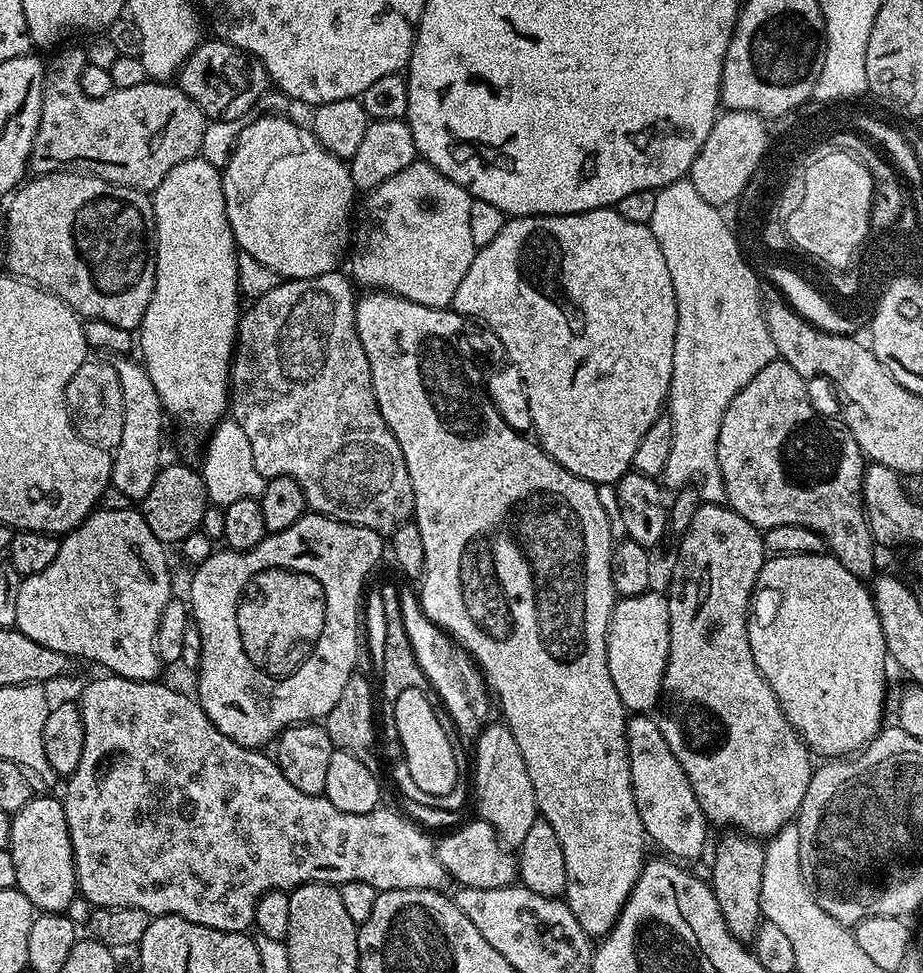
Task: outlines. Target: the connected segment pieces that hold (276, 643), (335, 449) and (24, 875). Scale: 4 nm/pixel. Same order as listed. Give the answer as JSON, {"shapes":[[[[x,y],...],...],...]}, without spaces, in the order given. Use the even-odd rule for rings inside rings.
{"shapes":[[[[272,564],[272,568],[260,568],[260,572],[268,572],[268,580],[248,580],[244,584],[244,592],[260,592],[260,596],[240,596],[240,630],[244,636],[244,646],[248,648],[250,658],[270,672],[286,672],[292,668],[292,660],[296,660],[296,650],[300,656],[308,656],[308,642],[314,642],[314,634],[310,635],[310,626],[325,624],[328,620],[328,588],[324,588],[324,580],[320,576],[312,576],[312,572],[304,572],[304,568],[292,568],[292,564]],[[272,620],[300,620],[300,642],[282,642],[282,630],[268,630]]],[[[343,271],[327,272],[316,276],[313,280],[284,280],[277,283],[270,294],[251,301],[246,311],[240,317],[240,329],[236,331],[236,351],[232,354],[230,365],[230,416],[242,426],[246,439],[250,441],[250,454],[254,454],[254,470],[262,474],[265,481],[276,476],[289,476],[301,487],[307,507],[312,512],[324,508],[321,516],[329,516],[337,520],[340,516],[364,516],[360,508],[368,508],[368,520],[376,520],[376,500],[380,500],[380,533],[391,534],[400,525],[407,524],[413,519],[414,486],[410,482],[410,470],[406,470],[406,458],[402,458],[402,446],[398,446],[398,438],[386,426],[386,418],[382,418],[380,407],[374,394],[374,382],[370,362],[366,359],[366,350],[362,350],[362,338],[358,338],[356,329],[357,293],[352,293],[354,284]]],[[[33,795],[24,806],[11,813],[11,822],[7,850],[14,860],[15,887],[41,913],[67,913],[72,899],[77,899],[78,889],[63,799],[59,795]]]]}

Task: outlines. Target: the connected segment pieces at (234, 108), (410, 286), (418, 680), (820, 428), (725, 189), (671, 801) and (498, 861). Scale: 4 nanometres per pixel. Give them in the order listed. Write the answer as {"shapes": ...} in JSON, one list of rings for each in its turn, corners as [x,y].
{"shapes":[[[[219,38],[205,39],[180,67],[178,86],[212,120],[239,120],[259,102],[270,88],[268,71],[253,56]]],[[[417,158],[363,199],[350,240],[351,279],[361,289],[392,292],[427,308],[449,307],[478,251],[470,235],[472,195]]],[[[388,584],[380,592],[380,616],[384,619],[384,696],[388,702],[392,702],[402,690],[422,690],[433,712],[438,718],[438,723],[445,728],[449,741],[452,743],[454,761],[457,767],[457,781],[453,789],[445,796],[435,797],[434,804],[440,808],[460,808],[470,800],[470,752],[466,744],[460,740],[456,728],[452,724],[451,716],[447,712],[442,698],[436,693],[434,686],[427,680],[418,658],[414,656],[414,649],[410,646],[409,635],[406,634],[405,623],[402,622],[402,606],[399,605],[400,588],[397,585]]],[[[777,358],[762,366],[762,370],[742,386],[737,396],[723,405],[716,461],[720,477],[724,479],[727,507],[742,514],[746,522],[761,530],[782,526],[808,527],[823,536],[827,551],[840,560],[850,574],[871,577],[877,571],[877,549],[868,519],[864,517],[864,500],[860,496],[866,457],[858,442],[854,442],[854,434],[850,434],[843,422],[816,412],[804,384],[807,384],[805,377],[800,376],[794,366]]],[[[721,111],[716,117],[698,158],[694,158],[690,179],[694,190],[706,198],[706,202],[717,206],[735,205],[750,182],[751,176],[765,163],[770,148],[770,128],[765,117],[754,112]]],[[[632,714],[627,717],[626,746],[630,758],[630,782],[634,790],[634,806],[638,806],[638,818],[642,818],[645,837],[661,848],[661,853],[680,862],[692,860],[704,852],[710,825],[698,806],[694,786],[686,778],[686,770],[678,766],[670,746],[660,729],[659,719],[648,714]]],[[[473,818],[469,824],[461,826],[457,832],[444,836],[436,844],[438,862],[447,870],[456,884],[470,887],[510,887],[518,880],[518,860],[505,845],[500,843],[496,832],[485,820]]]]}

